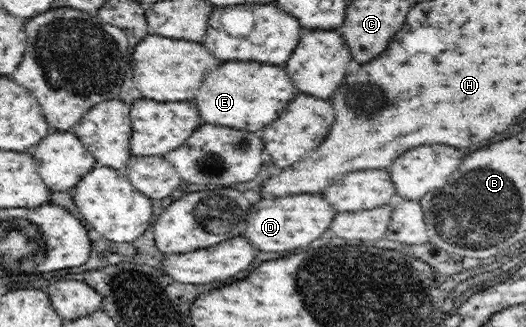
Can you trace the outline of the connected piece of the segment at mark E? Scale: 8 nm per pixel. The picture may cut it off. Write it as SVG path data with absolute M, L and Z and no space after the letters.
M227 61L213 69L195 95L201 117L207 123L257 131L273 123L281 111L295 99L295 85L283 67L269 63L237 63Z

